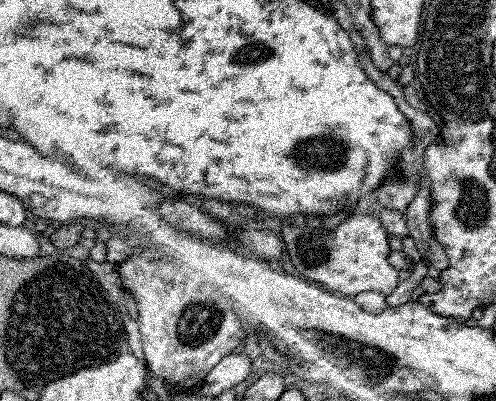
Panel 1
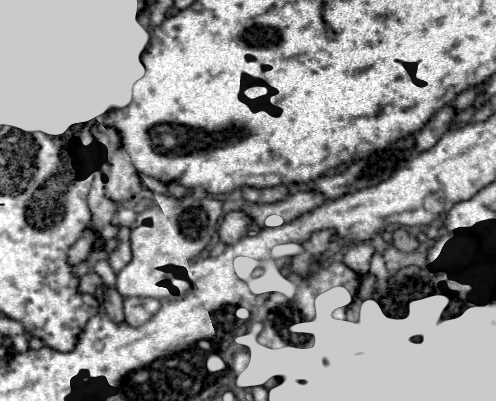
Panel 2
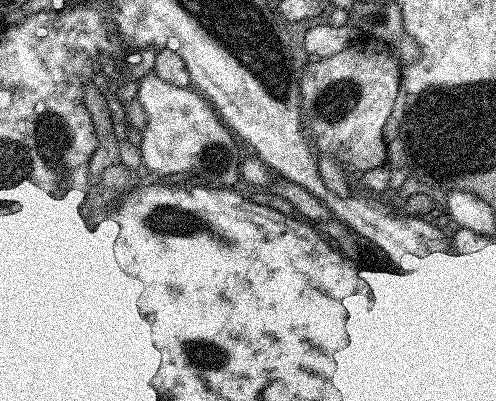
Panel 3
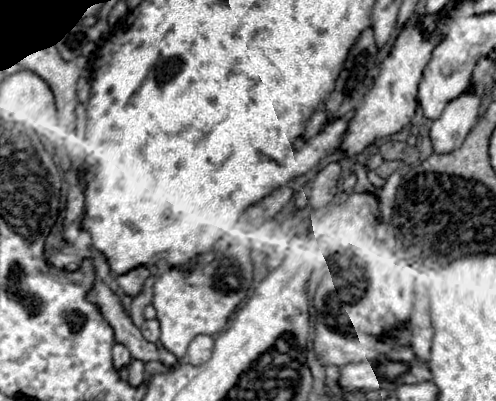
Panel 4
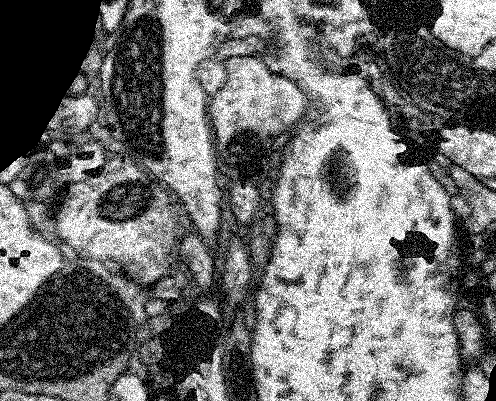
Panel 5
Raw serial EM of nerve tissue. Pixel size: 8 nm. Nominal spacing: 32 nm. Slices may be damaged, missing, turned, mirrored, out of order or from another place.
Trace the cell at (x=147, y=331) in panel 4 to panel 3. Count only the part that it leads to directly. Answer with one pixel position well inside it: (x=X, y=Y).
(x=135, y=112)

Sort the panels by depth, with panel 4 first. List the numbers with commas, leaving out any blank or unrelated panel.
4, 5, 1, 3, 2

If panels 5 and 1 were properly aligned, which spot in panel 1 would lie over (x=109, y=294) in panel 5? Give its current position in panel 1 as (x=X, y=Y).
(x=104, y=295)

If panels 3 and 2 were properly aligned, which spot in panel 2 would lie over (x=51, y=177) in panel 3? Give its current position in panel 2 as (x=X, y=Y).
(x=55, y=171)

